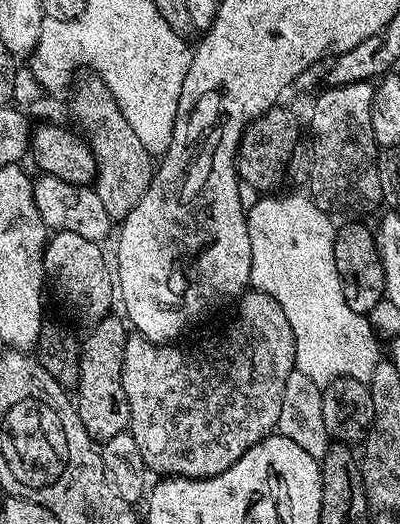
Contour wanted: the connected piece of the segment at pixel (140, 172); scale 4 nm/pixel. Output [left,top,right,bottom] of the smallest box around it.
[93,117,155,219]

